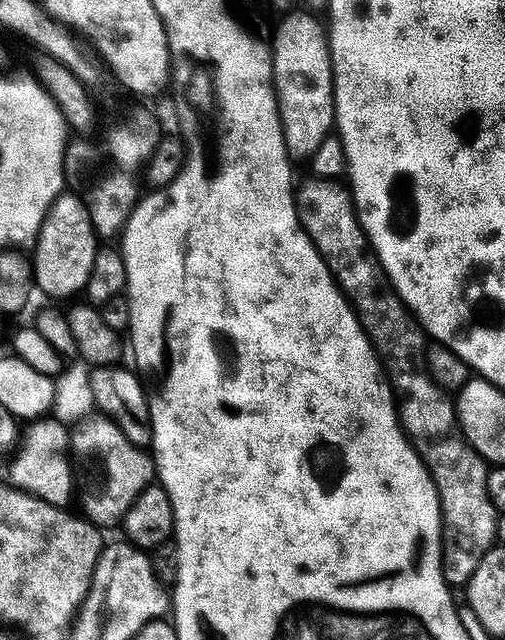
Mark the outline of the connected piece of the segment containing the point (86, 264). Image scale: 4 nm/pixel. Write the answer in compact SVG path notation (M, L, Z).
M61 192L46 212L36 238L36 258L31 259L35 289L52 298L68 298L79 290L81 293L87 287L90 272L94 268L94 256L98 249L96 234L97 227L93 226L90 212L80 195L76 192Z

